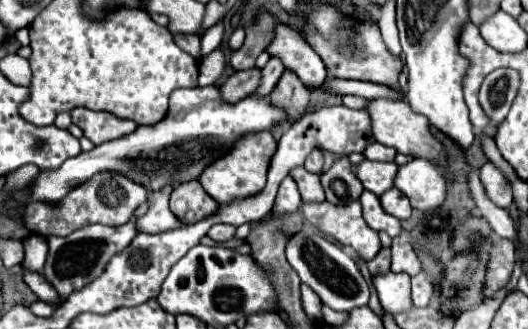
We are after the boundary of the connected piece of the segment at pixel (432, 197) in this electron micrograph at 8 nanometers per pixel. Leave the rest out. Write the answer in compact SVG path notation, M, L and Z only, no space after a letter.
M421 158L399 166L395 186L409 198L411 206L421 212L433 212L445 202L447 182L441 170Z

